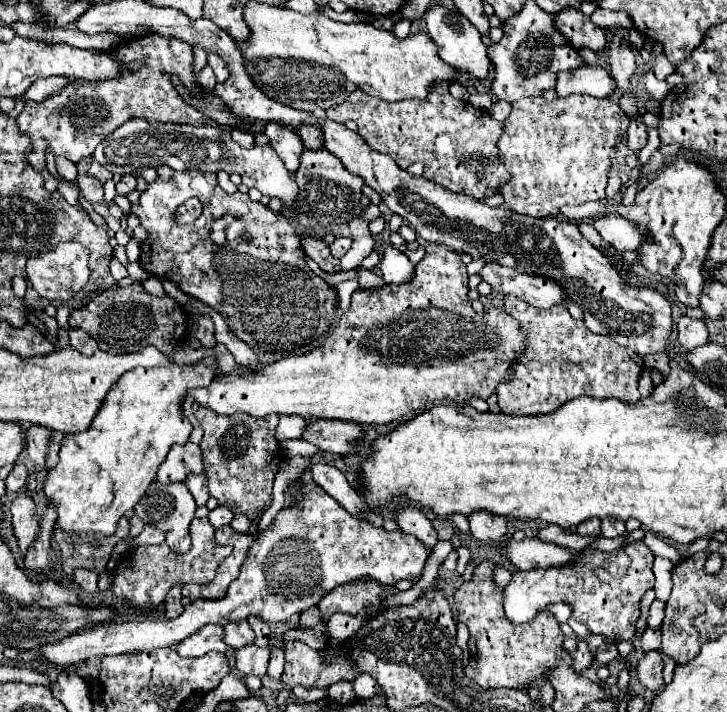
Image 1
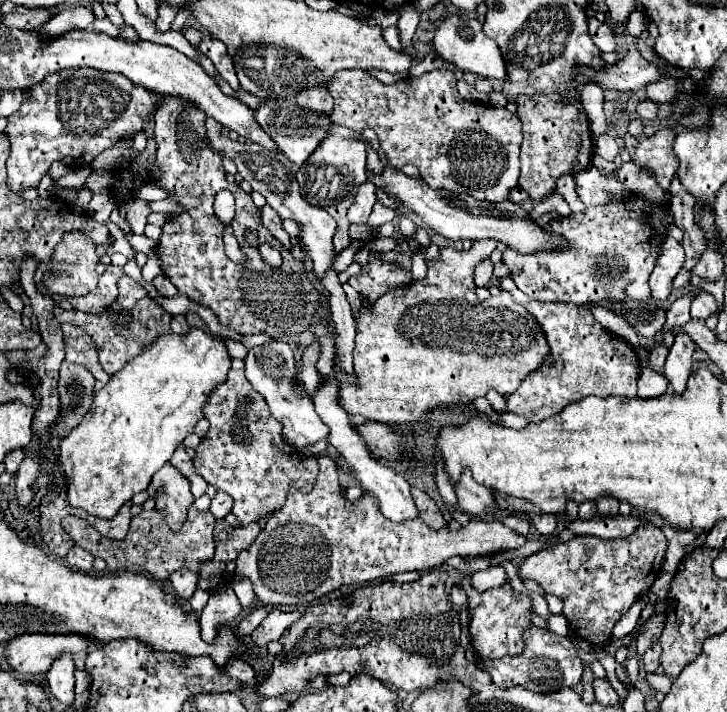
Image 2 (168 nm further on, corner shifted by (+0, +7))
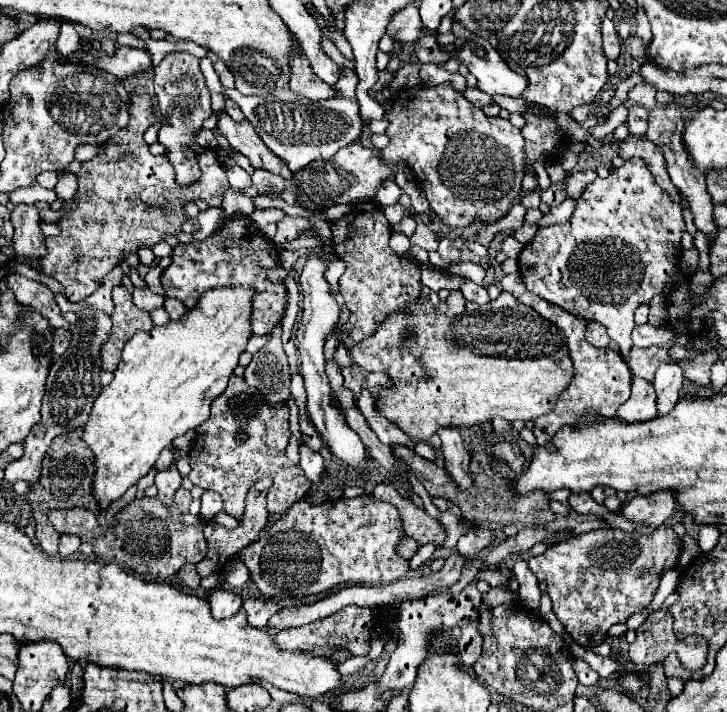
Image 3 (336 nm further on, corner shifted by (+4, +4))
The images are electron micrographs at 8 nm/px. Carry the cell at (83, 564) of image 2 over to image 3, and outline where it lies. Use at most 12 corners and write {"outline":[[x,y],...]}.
{"outline":[[71,534],[61,536],[59,556],[73,558],[79,552],[81,540]]}

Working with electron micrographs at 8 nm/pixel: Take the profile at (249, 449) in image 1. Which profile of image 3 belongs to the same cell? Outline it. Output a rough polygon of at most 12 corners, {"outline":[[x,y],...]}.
{"outline":[[231,376],[197,426],[189,480],[241,518],[271,478],[269,514],[311,492],[285,456],[289,408]]}

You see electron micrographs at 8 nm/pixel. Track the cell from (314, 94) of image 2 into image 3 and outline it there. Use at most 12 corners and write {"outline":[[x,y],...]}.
{"outline":[[307,58],[291,62],[289,86],[309,100],[331,98],[333,88],[319,82]]}

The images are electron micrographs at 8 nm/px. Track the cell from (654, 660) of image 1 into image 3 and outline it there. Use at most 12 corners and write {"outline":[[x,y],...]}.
{"outline":[[669,610],[637,628],[627,654],[649,670],[675,652]]}

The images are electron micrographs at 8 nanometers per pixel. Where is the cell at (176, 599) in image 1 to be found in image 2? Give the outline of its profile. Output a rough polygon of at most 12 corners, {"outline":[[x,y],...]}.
{"outline":[[189,569],[171,573],[171,583],[179,599],[191,599],[199,573]]}

